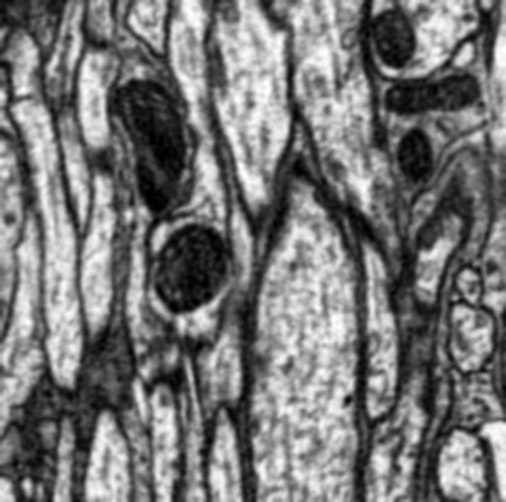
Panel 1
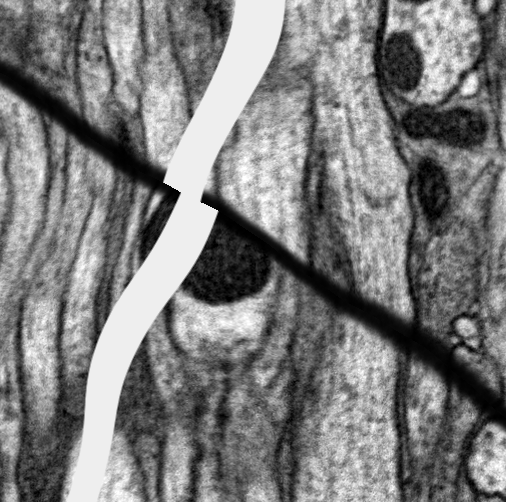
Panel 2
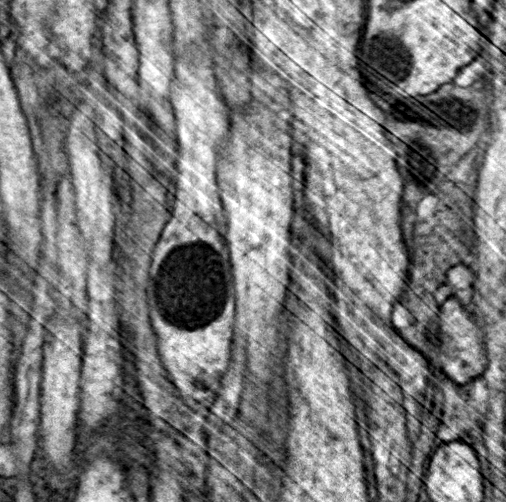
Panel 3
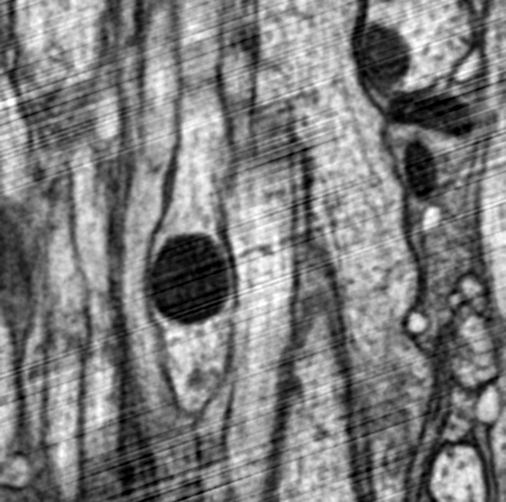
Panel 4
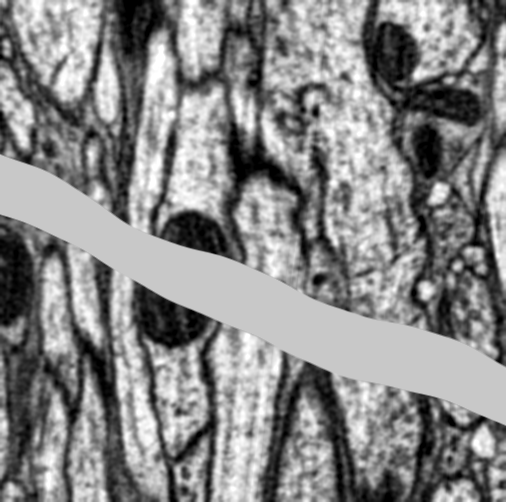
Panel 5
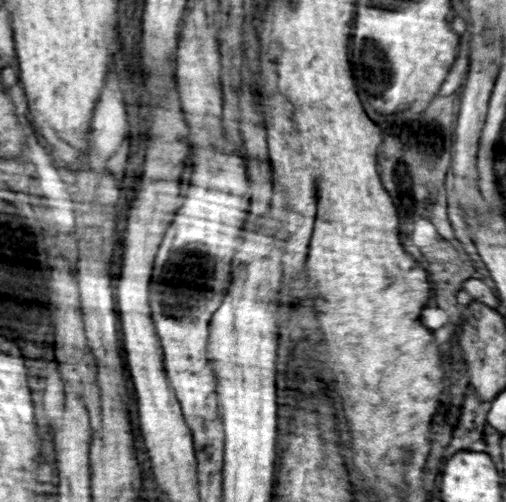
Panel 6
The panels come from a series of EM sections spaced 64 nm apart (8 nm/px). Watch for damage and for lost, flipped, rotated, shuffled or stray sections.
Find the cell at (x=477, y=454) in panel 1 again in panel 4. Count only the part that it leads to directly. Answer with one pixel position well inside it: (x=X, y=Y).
(x=456, y=480)

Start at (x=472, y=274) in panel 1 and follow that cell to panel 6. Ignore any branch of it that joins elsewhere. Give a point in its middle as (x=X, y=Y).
(x=481, y=292)

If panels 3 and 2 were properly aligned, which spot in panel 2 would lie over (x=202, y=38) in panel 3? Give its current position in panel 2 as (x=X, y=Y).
(x=171, y=58)

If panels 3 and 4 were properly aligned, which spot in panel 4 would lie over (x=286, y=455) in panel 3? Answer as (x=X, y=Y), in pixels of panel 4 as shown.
(x=272, y=451)

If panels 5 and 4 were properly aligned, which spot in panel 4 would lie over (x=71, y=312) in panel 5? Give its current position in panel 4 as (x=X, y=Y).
(x=79, y=294)

